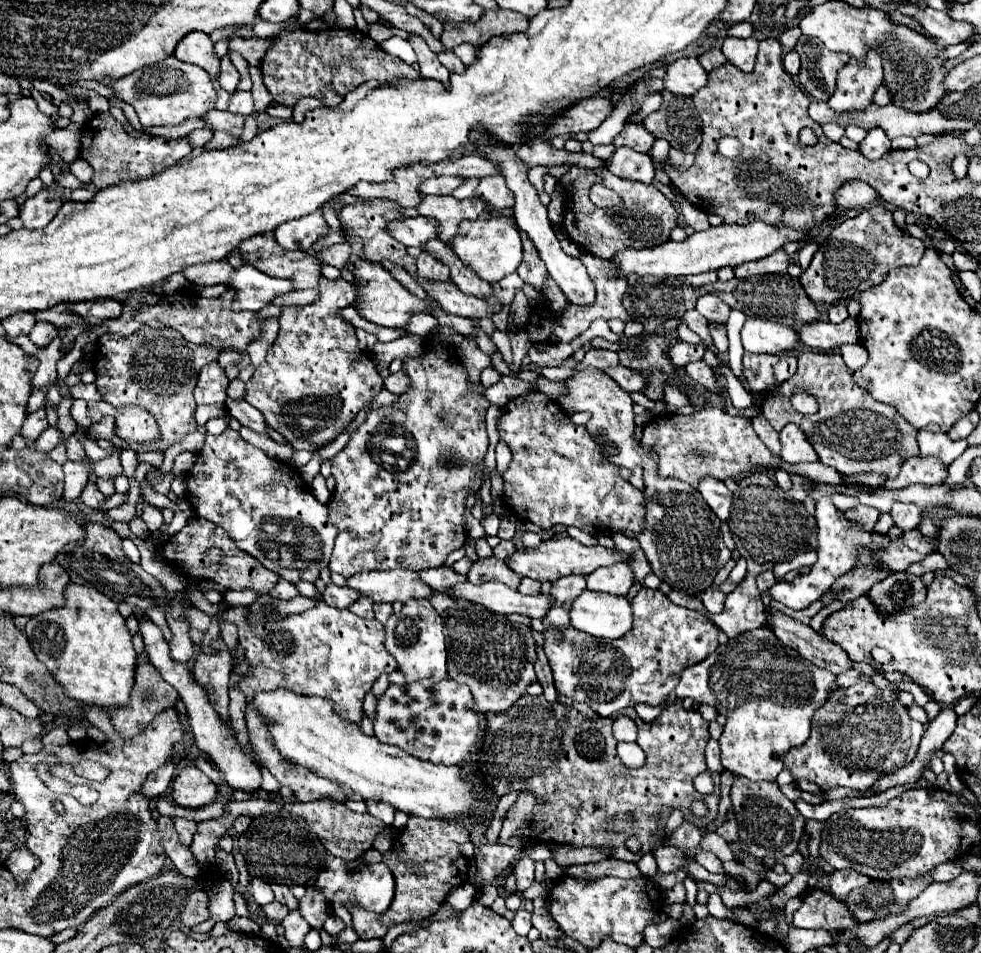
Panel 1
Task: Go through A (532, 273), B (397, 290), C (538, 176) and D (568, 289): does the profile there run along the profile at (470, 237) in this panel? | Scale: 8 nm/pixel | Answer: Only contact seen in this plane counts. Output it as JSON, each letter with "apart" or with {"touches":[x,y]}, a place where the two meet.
{"A":{"touches":[522,250]},"B":"apart","C":"apart","D":{"touches":[516,224]}}

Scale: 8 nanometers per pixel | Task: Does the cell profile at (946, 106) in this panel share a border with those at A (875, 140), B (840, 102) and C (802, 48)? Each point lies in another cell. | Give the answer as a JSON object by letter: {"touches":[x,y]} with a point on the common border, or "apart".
{"A":{"touches":[882,130]},"B":{"touches":[847,110]},"C":{"touches":[819,100]}}

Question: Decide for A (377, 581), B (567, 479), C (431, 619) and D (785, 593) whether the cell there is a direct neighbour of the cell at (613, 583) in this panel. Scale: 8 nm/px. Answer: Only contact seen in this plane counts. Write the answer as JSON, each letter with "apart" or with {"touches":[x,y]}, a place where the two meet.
{"A":"apart","B":"apart","C":"apart","D":"apart"}

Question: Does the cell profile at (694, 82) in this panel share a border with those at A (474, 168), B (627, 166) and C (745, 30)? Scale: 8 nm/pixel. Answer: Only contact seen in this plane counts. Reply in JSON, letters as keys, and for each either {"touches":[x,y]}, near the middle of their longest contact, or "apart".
{"A":"apart","B":"apart","C":"apart"}

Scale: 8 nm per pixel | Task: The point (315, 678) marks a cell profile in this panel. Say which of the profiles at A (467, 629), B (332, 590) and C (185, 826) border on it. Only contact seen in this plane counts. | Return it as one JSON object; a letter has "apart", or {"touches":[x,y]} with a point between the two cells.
{"A":"apart","B":{"touches":[332,606]},"C":"apart"}

